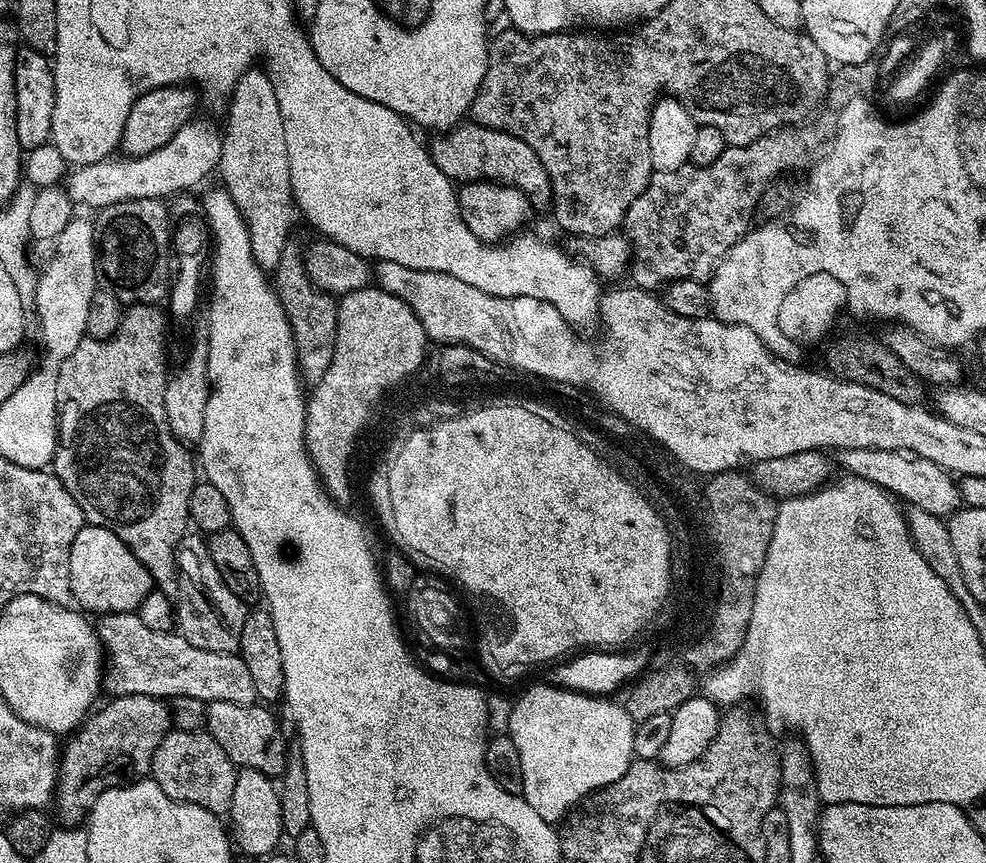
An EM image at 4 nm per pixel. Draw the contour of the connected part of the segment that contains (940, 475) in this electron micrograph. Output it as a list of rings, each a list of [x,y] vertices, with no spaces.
[[[845,448],[841,449],[837,456],[841,466],[849,475],[874,482],[875,485],[886,489],[899,501],[911,507],[924,509],[936,516],[946,518],[961,505],[959,485],[953,475],[929,459],[877,448]]]

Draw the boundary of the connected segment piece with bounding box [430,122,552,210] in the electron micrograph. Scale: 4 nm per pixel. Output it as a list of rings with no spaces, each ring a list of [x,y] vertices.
[[[461,122],[431,138],[430,151],[434,166],[438,166],[448,180],[494,180],[501,184],[513,184],[522,190],[522,194],[526,194],[526,198],[530,198],[533,209],[552,208],[552,179],[546,174],[546,166],[542,166],[538,154],[534,154],[534,150],[530,150],[522,138],[514,138],[514,134],[506,134],[475,122]]]

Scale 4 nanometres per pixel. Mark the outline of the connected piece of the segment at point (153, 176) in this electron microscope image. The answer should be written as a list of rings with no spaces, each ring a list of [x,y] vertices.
[[[191,120],[183,124],[166,145],[150,154],[114,156],[98,163],[79,165],[71,171],[64,189],[75,205],[94,206],[96,210],[130,198],[168,198],[192,189],[190,187],[219,167],[222,140],[223,133],[217,125]]]

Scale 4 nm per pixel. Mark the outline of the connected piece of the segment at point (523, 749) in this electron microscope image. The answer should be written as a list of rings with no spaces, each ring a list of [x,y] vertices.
[[[545,682],[526,689],[517,698],[508,716],[506,732],[512,737],[514,746],[518,746],[518,758],[522,758],[524,800],[543,820],[563,821],[585,796],[605,788],[607,784],[613,784],[632,765],[636,724],[623,703],[616,701],[615,704],[612,700],[603,695],[585,695],[567,688],[552,687]]]

